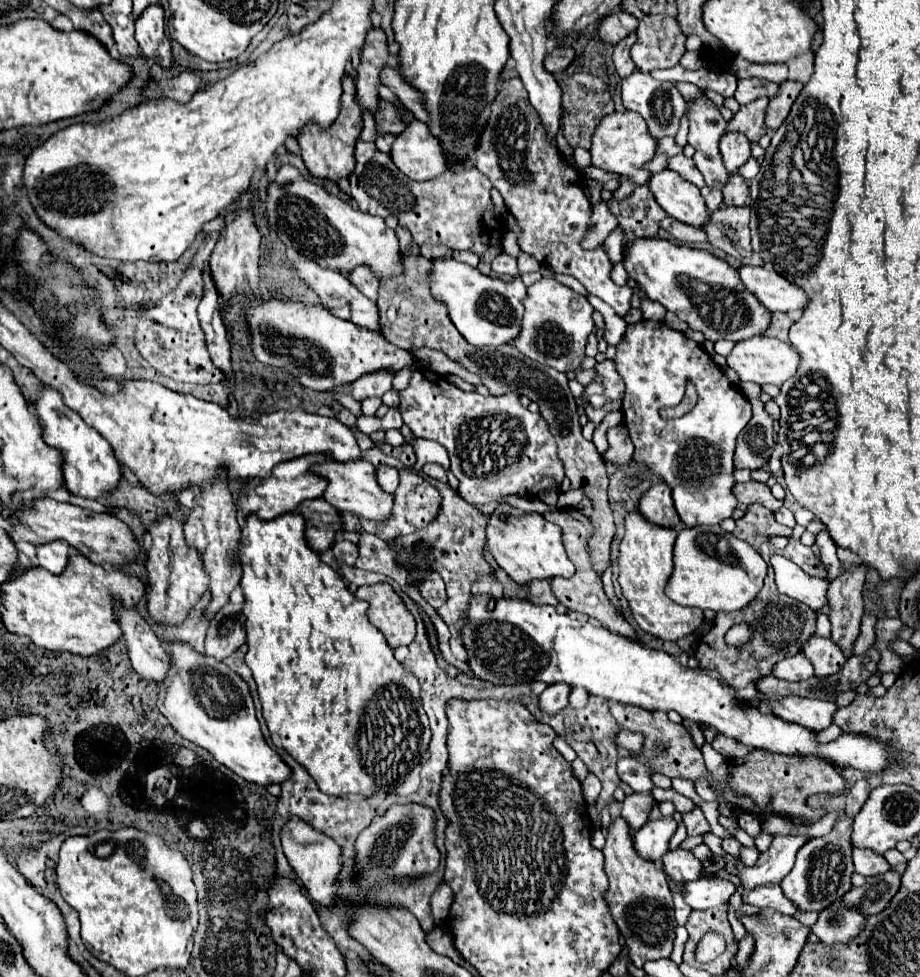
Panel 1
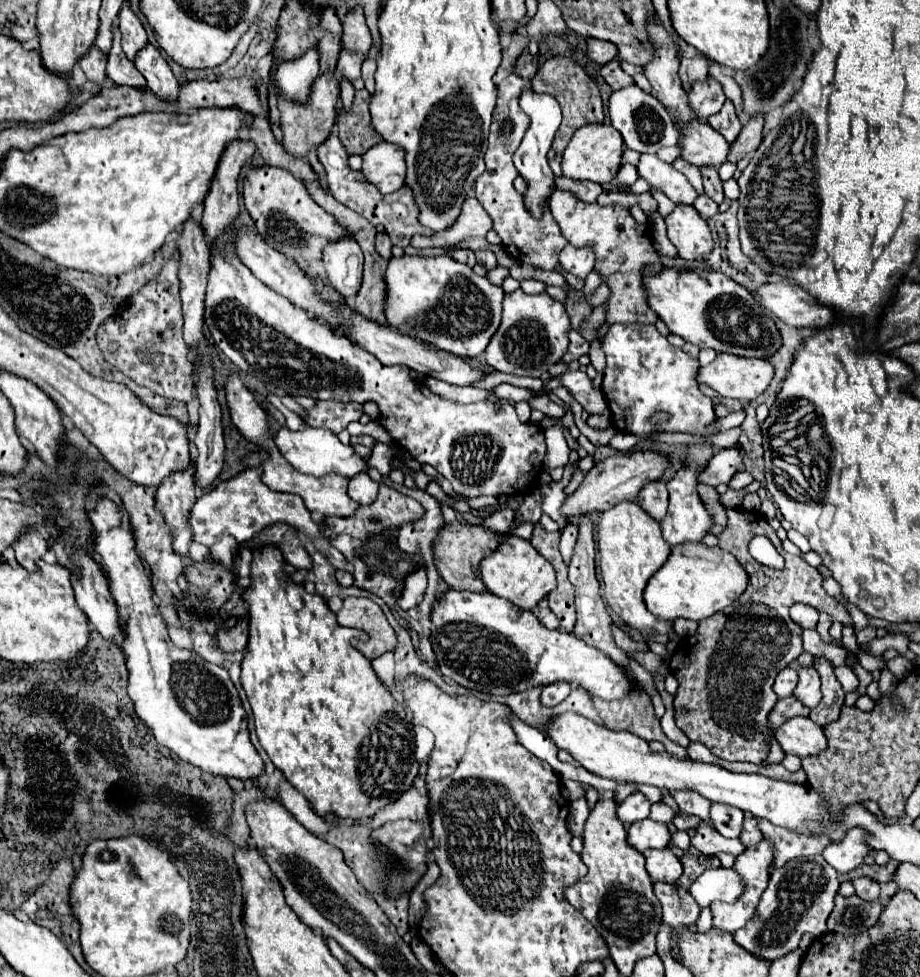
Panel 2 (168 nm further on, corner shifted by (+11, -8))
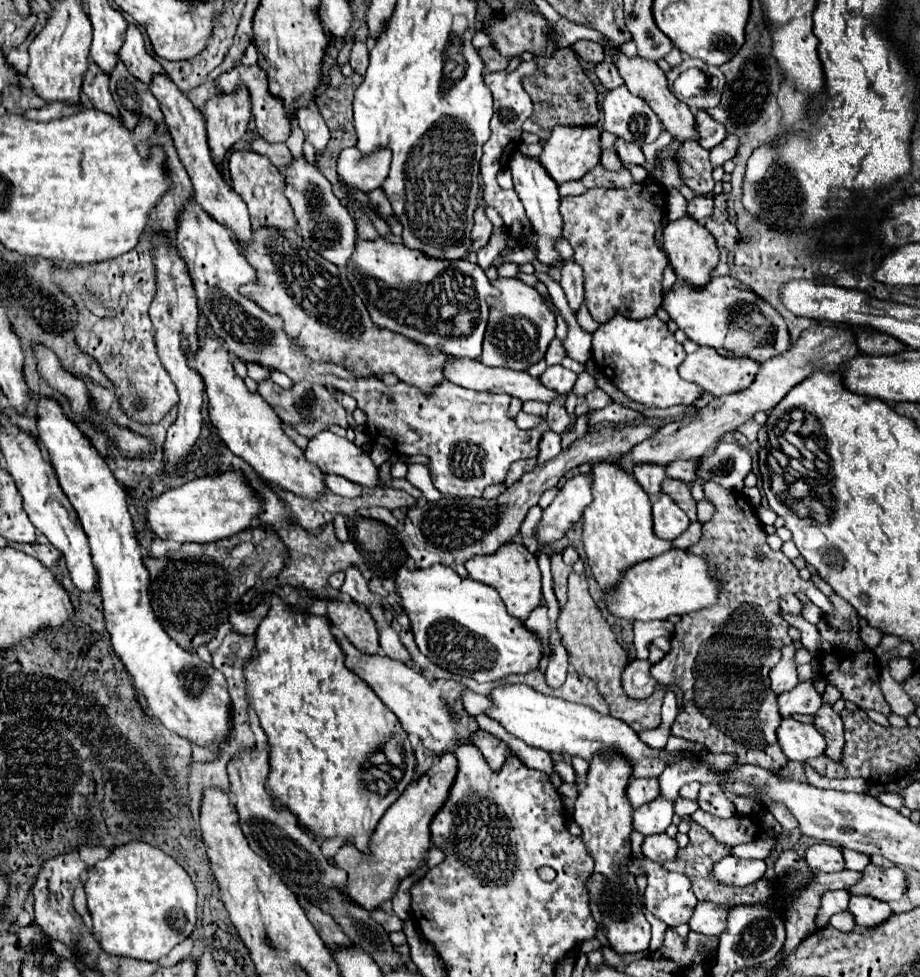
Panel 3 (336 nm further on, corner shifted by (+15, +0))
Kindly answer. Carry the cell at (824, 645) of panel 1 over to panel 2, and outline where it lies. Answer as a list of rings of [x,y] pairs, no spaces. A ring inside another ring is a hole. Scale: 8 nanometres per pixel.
[[[808,667],[808,669],[798,669],[798,687],[794,689],[794,697],[808,709],[814,709],[820,699],[822,699],[822,693],[820,693],[820,677],[818,677],[818,671],[814,667]]]

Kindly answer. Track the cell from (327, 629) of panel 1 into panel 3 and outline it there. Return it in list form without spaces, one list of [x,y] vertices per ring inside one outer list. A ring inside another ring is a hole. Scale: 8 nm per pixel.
[[[272,593],[272,607],[256,631],[258,655],[252,655],[244,665],[246,699],[268,737],[270,777],[266,787],[276,803],[286,805],[316,841],[342,837],[368,853],[368,839],[374,827],[396,799],[384,799],[384,795],[368,791],[360,783],[360,763],[392,737],[398,741],[406,739],[406,733],[396,715],[384,707],[368,683],[344,665],[342,647],[330,629],[332,623],[328,617],[296,611],[280,595]]]

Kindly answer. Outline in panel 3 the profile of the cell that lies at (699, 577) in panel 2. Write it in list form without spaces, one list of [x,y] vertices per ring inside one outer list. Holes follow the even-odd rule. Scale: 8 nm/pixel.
[[[672,547],[658,557],[630,567],[624,579],[620,579],[620,587],[612,591],[612,595],[606,595],[606,605],[616,617],[632,621],[668,619],[670,615],[686,615],[712,607],[718,601],[722,583],[716,575],[710,573],[710,569],[712,567],[704,555],[694,555],[686,549]]]

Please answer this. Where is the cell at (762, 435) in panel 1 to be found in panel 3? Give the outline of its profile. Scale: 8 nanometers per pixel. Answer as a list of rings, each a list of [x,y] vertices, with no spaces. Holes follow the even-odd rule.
[[[690,459],[690,461],[676,461],[666,467],[666,475],[674,479],[684,479],[684,481],[694,481],[696,471],[698,471],[700,459]]]

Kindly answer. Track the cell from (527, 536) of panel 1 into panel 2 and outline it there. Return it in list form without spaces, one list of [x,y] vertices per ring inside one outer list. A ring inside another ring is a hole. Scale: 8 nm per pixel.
[[[508,535],[498,551],[480,563],[480,577],[490,593],[508,599],[520,611],[532,611],[556,587],[556,575],[552,565],[532,547],[530,541],[516,535]]]

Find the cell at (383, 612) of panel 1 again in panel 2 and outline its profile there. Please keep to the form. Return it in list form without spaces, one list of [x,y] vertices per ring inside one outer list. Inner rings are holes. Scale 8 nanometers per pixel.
[[[348,597],[344,599],[344,607],[336,613],[336,617],[344,627],[354,627],[368,633],[366,643],[360,639],[352,639],[352,647],[362,651],[364,657],[376,659],[388,651],[394,651],[396,633],[388,625],[382,609],[374,601]]]

